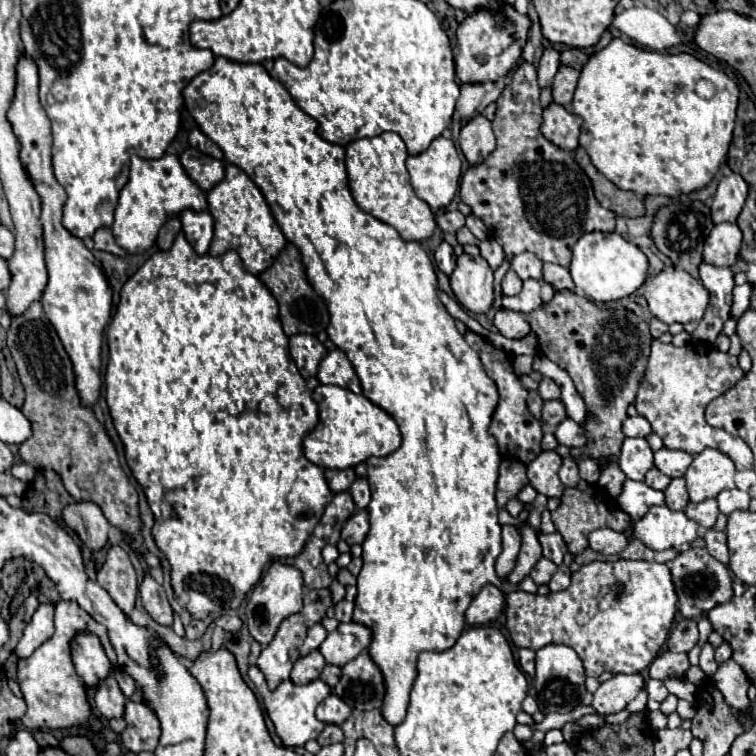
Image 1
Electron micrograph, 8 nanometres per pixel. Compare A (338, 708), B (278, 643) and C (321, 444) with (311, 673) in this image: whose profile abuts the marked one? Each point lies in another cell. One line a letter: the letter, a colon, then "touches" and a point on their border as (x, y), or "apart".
A: apart
B: touches (292, 666)
C: apart

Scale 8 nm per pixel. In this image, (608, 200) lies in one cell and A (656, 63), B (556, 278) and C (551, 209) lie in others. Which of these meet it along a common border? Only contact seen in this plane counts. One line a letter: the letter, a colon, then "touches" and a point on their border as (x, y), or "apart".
A: touches (606, 176)
B: apart
C: touches (592, 186)

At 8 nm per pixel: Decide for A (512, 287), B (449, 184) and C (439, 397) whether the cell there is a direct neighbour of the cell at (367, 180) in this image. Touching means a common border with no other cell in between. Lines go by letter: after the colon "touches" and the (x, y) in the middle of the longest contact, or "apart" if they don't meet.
A: apart
B: touches (413, 188)
C: touches (369, 212)

